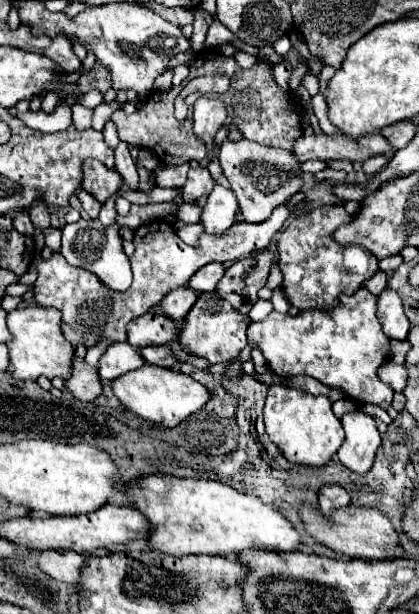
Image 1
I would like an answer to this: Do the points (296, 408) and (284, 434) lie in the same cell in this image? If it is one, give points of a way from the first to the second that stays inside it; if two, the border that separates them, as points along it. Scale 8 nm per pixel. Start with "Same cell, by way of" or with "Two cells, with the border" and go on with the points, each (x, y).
Same cell, by way of (287, 418)

